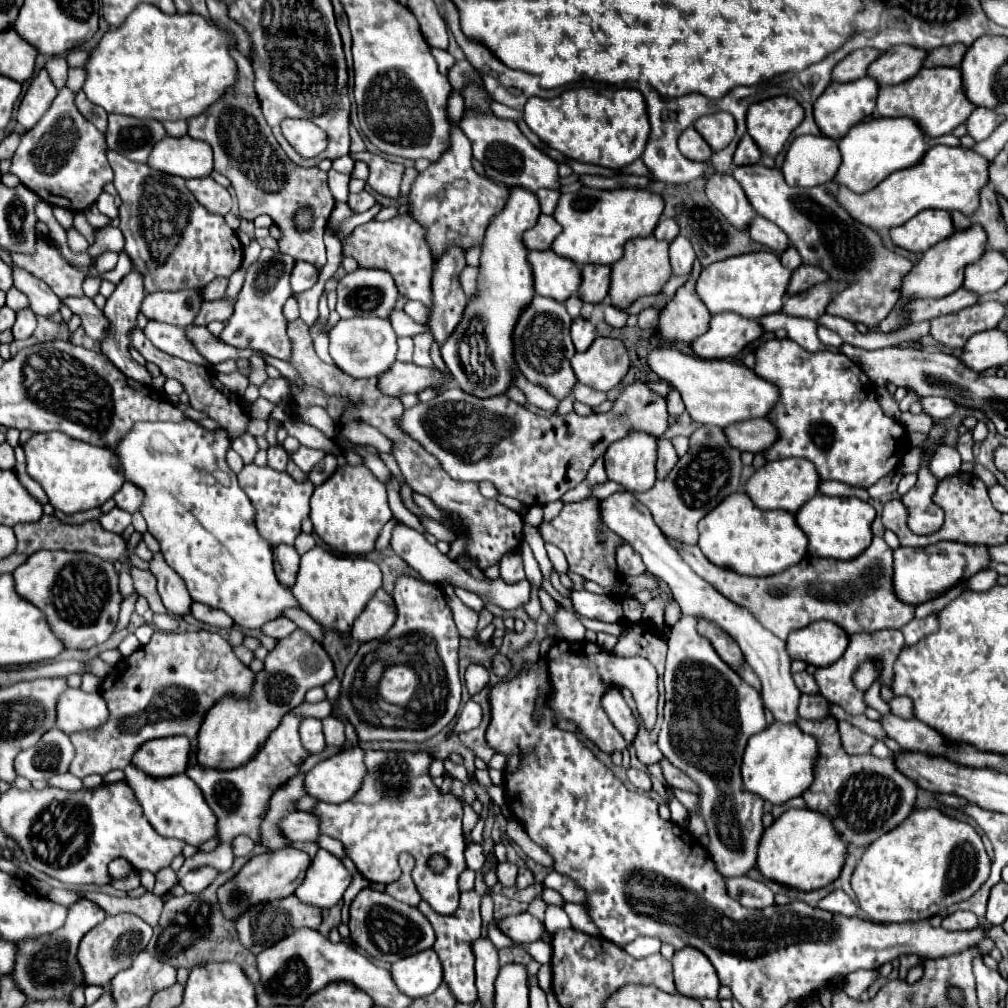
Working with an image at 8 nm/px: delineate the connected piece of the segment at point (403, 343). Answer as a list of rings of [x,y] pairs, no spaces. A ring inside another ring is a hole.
[[[401,337],[401,339],[399,339],[397,361],[401,361],[401,363],[411,363],[411,355],[413,355],[413,339],[411,339],[411,337]]]

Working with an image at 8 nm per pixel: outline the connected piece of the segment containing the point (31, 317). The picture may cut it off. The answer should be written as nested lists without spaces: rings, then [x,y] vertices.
[[[31,309],[17,311],[17,321],[13,325],[13,337],[15,339],[29,339],[35,331],[35,325],[37,325],[37,319]]]

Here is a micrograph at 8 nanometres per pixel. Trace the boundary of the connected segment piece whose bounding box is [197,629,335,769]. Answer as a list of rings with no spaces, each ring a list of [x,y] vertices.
[[[297,629],[289,637],[281,639],[265,657],[265,667],[257,673],[249,699],[235,699],[235,695],[231,695],[231,699],[219,699],[219,703],[207,711],[197,735],[197,761],[215,769],[241,767],[267,741],[267,735],[279,727],[281,719],[305,701],[305,693],[309,689],[325,685],[333,677],[333,661],[329,659],[327,651],[313,641],[307,631]]]

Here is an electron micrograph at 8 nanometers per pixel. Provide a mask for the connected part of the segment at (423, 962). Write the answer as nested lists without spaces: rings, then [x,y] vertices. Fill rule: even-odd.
[[[433,949],[399,959],[391,967],[391,975],[397,987],[413,999],[431,995],[443,981],[443,969]]]

